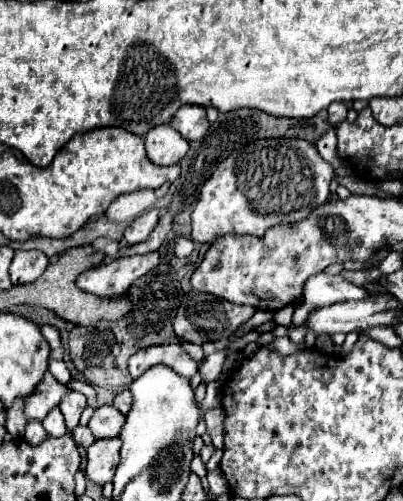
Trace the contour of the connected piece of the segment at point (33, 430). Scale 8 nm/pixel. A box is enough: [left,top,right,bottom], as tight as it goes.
[24,422,46,444]

